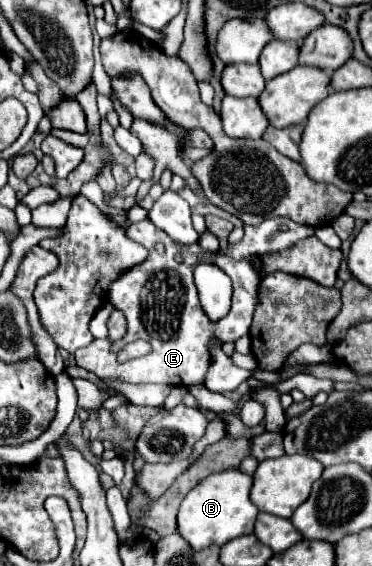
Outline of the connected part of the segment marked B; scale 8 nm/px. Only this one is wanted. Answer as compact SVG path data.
M229 468L207 476L199 482L181 502L177 514L177 532L193 550L203 550L209 546L223 546L229 540L251 534L259 510L249 500L253 478L239 472L239 468Z

